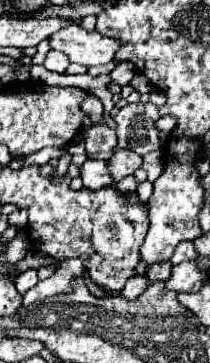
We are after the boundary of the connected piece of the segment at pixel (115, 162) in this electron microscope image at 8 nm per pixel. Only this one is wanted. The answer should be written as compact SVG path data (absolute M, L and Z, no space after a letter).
M114 148L112 156L106 162L108 162L108 170L110 170L112 178L116 182L120 182L122 178L134 174L134 170L140 168L142 158L136 152L132 152L132 150L118 150L118 148Z

